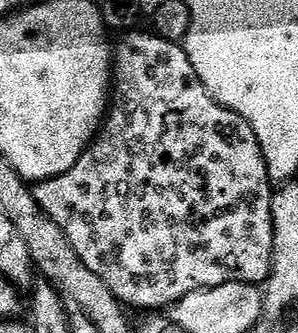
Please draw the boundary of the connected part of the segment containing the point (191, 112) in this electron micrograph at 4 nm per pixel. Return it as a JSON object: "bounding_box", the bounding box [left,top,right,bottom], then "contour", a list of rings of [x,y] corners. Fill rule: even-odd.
{"bounding_box":[33,30,273,309],"contour":[[[132,30],[122,37],[123,40],[113,48],[113,91],[109,96],[109,107],[106,117],[92,139],[88,149],[72,168],[65,174],[54,176],[48,180],[38,181],[33,191],[35,201],[41,210],[69,238],[73,250],[109,286],[109,290],[124,306],[132,304],[135,308],[163,308],[170,309],[181,298],[193,294],[197,290],[216,288],[226,284],[258,284],[266,281],[271,273],[271,259],[273,258],[273,214],[271,213],[271,198],[273,185],[265,158],[261,154],[261,146],[257,142],[257,134],[253,134],[253,126],[241,118],[224,104],[219,104],[205,90],[201,78],[197,78],[197,70],[193,70],[193,62],[189,62],[187,49],[182,43],[166,40],[156,36],[154,31]]]}

